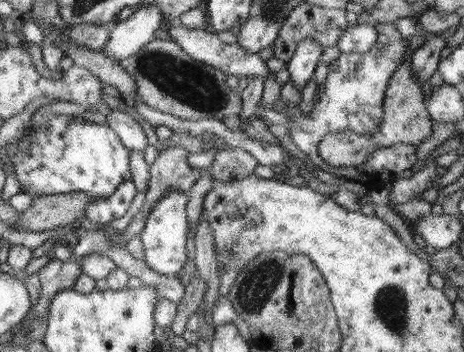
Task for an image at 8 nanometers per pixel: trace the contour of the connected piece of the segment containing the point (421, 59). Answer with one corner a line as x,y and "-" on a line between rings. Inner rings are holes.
432,36
425,40
414,53
412,53
412,72
418,82
423,83
432,78
437,72
442,49
447,46
447,39
443,36

